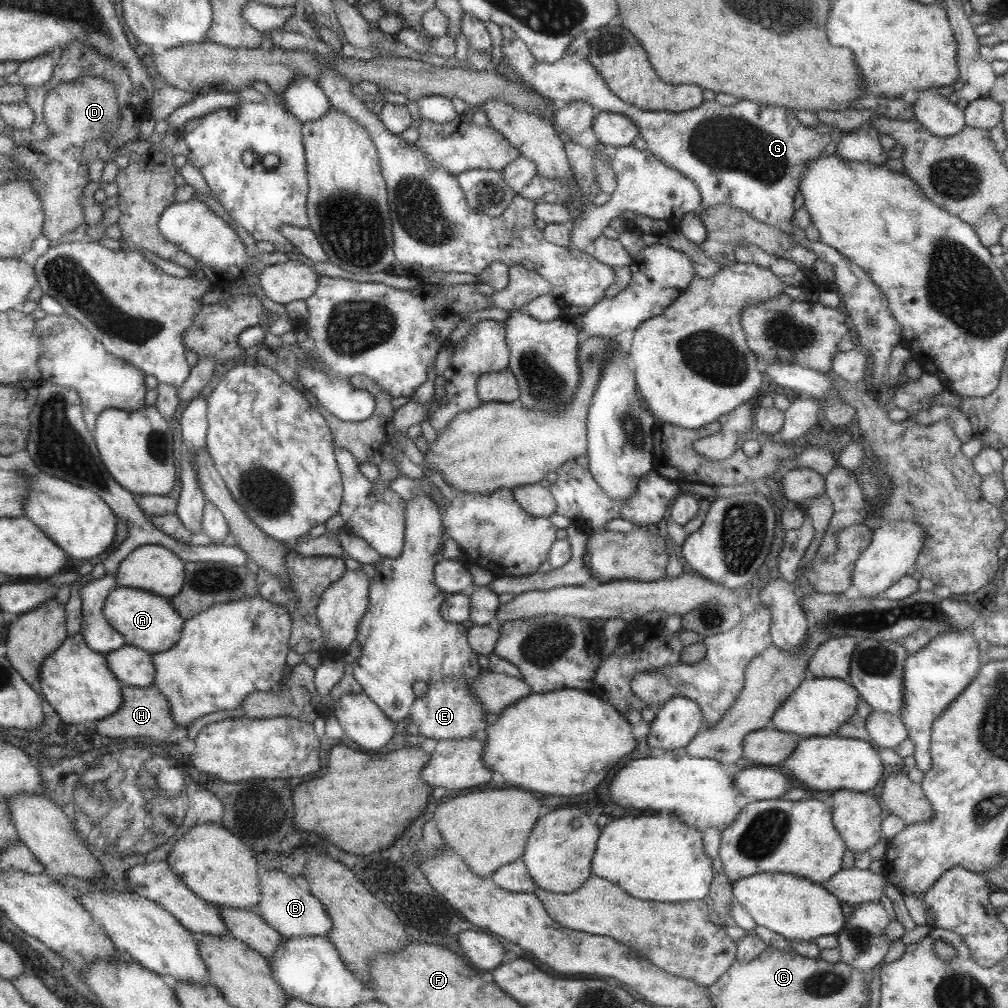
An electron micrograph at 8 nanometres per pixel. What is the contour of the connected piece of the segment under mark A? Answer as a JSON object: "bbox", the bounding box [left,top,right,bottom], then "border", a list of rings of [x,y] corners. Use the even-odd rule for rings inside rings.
{"bbox":[102,586,184,654],"border":[[[117,586],[104,601],[102,614],[107,623],[121,633],[125,645],[155,654],[171,649],[179,640],[184,620],[173,609],[167,597],[151,594],[137,588]]]}

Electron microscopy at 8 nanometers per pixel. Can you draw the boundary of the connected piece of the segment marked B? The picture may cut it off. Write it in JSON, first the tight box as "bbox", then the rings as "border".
{"bbox":[257,867,331,939],"border":[[[270,867],[259,876],[259,886],[261,896],[257,913],[285,939],[299,936],[324,937],[331,931],[331,918],[319,900],[309,892],[308,883],[302,878],[291,877]]]}

